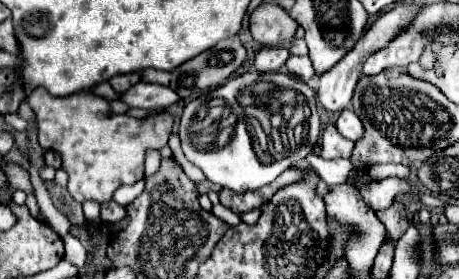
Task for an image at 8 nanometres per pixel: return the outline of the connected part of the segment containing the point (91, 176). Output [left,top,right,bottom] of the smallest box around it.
[29,87,173,201]

